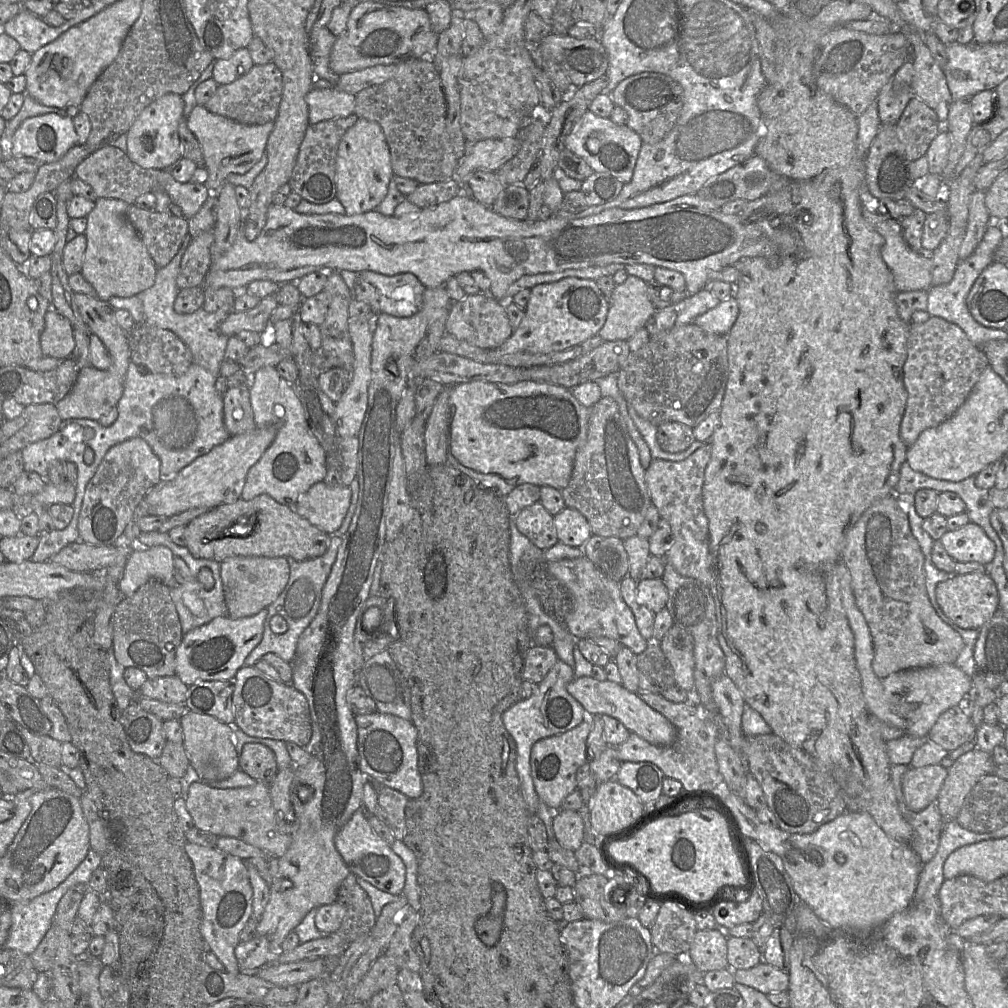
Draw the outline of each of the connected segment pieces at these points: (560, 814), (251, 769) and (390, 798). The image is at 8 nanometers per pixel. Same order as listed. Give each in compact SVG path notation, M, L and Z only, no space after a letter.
M554 811L553 832L555 840L573 852L585 842L585 825L579 811Z
M249 742L238 756L239 769L257 782L270 784L279 771L274 752L266 745Z
M384 787L378 794L378 804L388 815L388 825L395 840L403 840L406 833L405 807L410 798L400 791Z

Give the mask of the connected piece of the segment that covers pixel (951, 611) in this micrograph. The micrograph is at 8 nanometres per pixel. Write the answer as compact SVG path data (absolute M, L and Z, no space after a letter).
M987 572L952 575L937 584L936 600L944 614L964 629L980 629L1000 608L999 593Z

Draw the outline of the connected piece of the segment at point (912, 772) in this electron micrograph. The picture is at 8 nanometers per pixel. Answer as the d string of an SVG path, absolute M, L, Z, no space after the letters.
M939 764L909 767L903 776L903 794L907 806L920 812L935 802L947 777L948 769Z

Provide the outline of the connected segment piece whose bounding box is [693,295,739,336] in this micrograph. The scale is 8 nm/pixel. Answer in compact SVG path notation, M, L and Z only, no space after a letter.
M732 295L720 301L716 307L696 317L693 323L706 332L726 336L734 325L738 313L738 304Z

